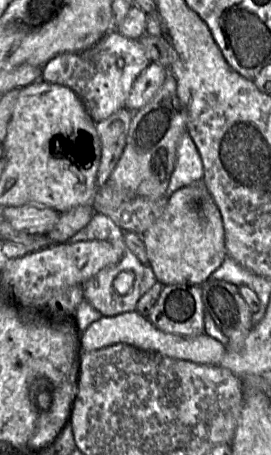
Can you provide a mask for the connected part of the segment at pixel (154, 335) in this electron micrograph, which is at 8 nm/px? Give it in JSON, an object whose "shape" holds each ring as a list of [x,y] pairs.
{"shape":[[[126,312],[111,317],[101,317],[82,332],[84,352],[102,349],[114,344],[128,344],[145,351],[153,351],[170,358],[182,359],[198,364],[218,365],[226,352],[226,347],[212,337],[202,334],[183,337],[160,331],[148,318],[138,312]]]}

